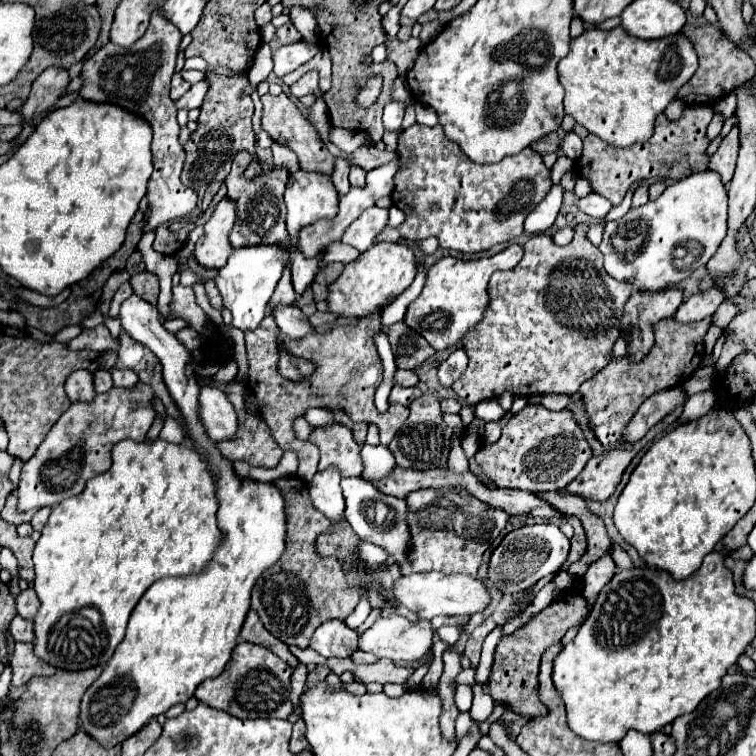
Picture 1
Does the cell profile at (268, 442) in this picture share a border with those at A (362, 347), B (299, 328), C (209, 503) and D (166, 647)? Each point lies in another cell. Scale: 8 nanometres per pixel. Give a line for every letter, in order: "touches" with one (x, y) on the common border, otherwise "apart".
A: touches (270, 432)
B: apart
C: apart
D: touches (222, 453)

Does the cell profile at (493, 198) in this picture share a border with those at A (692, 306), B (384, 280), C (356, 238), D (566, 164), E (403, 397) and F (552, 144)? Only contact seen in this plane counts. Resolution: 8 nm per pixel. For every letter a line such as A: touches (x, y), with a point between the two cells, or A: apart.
A: apart
B: touches (388, 241)
C: touches (380, 233)
D: touches (550, 177)
E: apart
F: touches (536, 151)

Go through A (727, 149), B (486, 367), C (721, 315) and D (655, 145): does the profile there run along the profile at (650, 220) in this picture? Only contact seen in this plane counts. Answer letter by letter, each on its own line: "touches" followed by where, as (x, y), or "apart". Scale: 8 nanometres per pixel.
A: touches (718, 174)
B: touches (611, 274)
C: apart
D: touches (700, 171)

